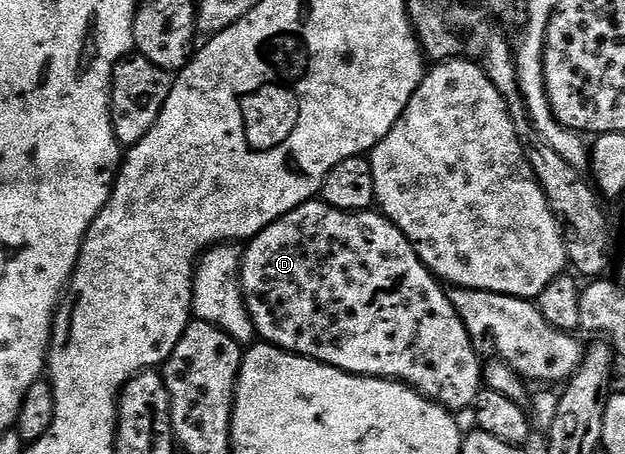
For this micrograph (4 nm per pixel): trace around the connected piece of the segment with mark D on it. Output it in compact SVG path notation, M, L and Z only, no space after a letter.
M311 200L302 206L297 206L280 220L264 228L256 237L249 239L247 250L242 254L242 267L238 279L242 285L242 299L246 301L246 310L254 325L255 335L263 343L278 346L289 354L299 354L325 366L343 370L346 374L360 374L364 378L389 378L392 382L400 382L417 390L429 398L431 402L446 407L451 412L469 411L473 407L476 396L484 389L484 362L478 359L476 344L470 338L468 328L464 328L464 320L456 316L456 308L452 308L450 295L444 289L443 283L430 273L430 269L418 258L414 246L390 223L385 214L369 210L337 210L321 200Z

